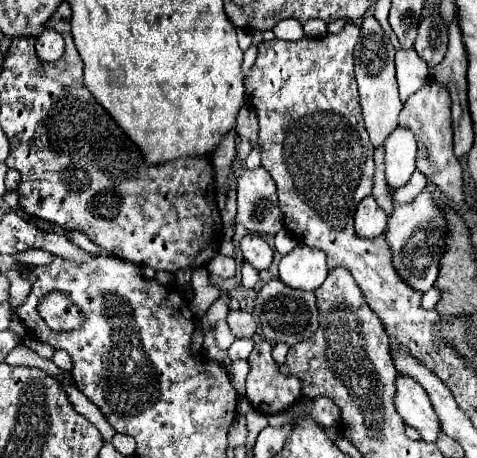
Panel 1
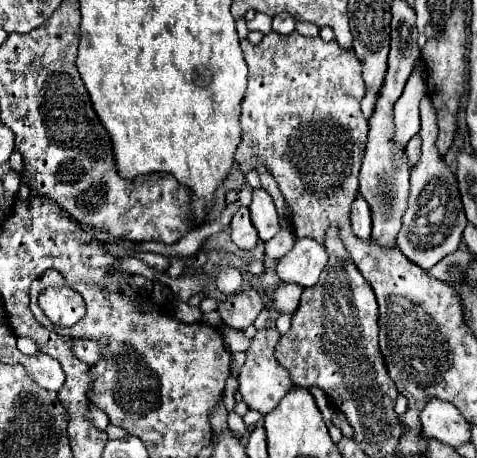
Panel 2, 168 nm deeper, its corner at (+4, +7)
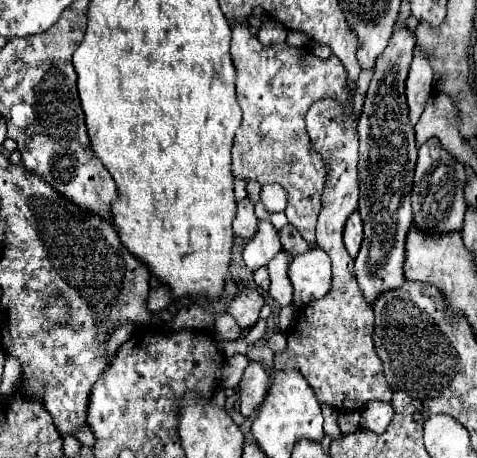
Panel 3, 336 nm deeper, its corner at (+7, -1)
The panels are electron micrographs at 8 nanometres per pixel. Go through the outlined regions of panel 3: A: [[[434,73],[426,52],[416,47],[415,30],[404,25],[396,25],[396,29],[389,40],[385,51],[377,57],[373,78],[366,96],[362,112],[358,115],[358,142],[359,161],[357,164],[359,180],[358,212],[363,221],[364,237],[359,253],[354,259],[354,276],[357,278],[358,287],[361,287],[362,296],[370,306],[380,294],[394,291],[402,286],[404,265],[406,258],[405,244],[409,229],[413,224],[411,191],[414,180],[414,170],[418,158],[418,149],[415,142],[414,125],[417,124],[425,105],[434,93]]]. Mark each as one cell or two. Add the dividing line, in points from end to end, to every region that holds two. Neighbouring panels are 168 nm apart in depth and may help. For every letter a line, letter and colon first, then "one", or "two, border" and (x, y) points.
A: two, border (415, 46), (405, 80), (407, 116), (413, 125)

